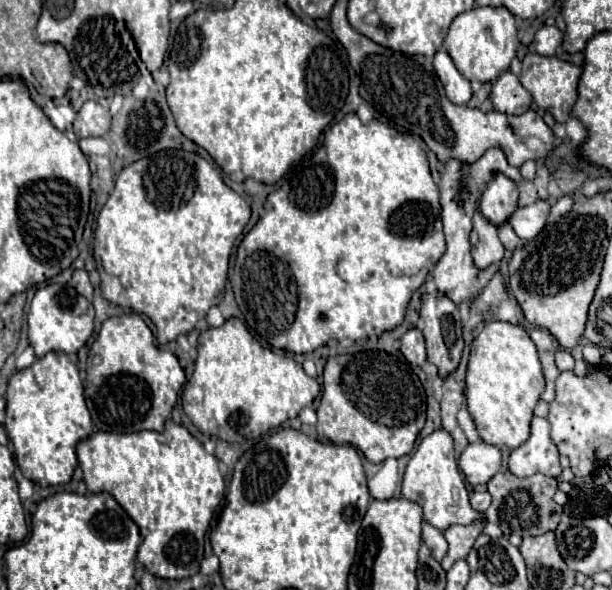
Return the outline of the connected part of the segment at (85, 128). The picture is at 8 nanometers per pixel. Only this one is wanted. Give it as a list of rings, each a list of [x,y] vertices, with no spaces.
[[[85,102],[81,110],[77,112],[77,118],[73,122],[73,130],[79,138],[89,136],[105,136],[111,128],[111,114],[107,108],[103,108],[99,102]]]

